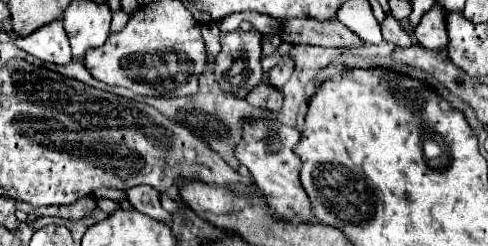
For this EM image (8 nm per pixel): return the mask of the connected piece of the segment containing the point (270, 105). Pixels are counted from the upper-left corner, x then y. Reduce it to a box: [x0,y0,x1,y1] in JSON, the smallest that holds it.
[245,83,283,113]

